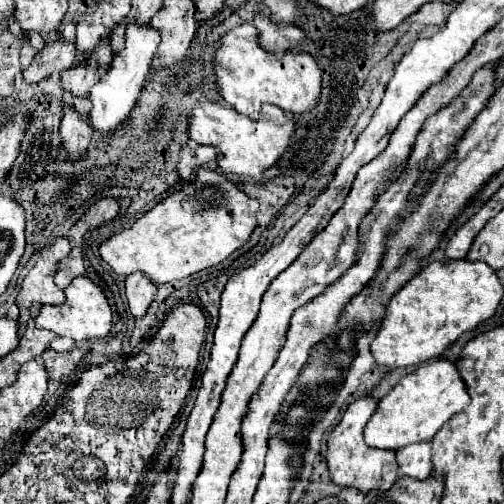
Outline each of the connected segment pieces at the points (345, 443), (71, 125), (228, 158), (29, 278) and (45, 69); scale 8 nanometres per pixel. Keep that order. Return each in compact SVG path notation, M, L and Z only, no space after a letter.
M362 396L356 402L352 402L342 420L334 426L332 434L328 436L328 470L330 478L340 484L340 486L354 486L360 492L370 492L372 488L376 490L388 490L392 482L398 478L398 464L396 464L396 452L394 450L382 450L382 448L372 448L364 442L364 426L372 418L372 414L378 408L378 398L374 396Z
M66 108L60 122L62 148L66 150L66 162L74 164L86 156L86 148L92 138L92 128L86 120L80 120L80 114L74 108Z
M210 102L198 104L192 112L188 132L190 132L192 140L206 145L199 145L200 147L197 147L196 150L194 150L194 146L182 148L178 174L180 174L180 178L190 180L190 176L194 176L198 172L198 168L216 161L218 152L218 166L224 172L262 180L264 170L274 166L282 158L282 154L288 150L288 146L292 144L294 130L296 130L294 116L286 116L286 112L282 108L272 106L272 104L264 104L258 120L250 120L248 116L238 114L234 108L228 108L222 104L210 104Z
M58 238L50 248L42 252L34 268L26 274L16 298L16 304L20 308L20 320L18 320L20 336L26 332L32 304L56 306L66 300L64 292L54 284L54 274L56 274L56 264L68 258L68 254L70 254L70 242L66 238Z
M54 40L34 56L30 68L24 70L24 80L40 82L52 76L54 72L70 70L72 66L78 64L78 60L80 60L80 54L76 52L74 44L62 44L60 40Z

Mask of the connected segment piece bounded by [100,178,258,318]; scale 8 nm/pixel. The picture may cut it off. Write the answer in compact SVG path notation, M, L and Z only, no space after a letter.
M196 178L196 194L186 196L176 192L158 202L130 228L106 240L100 246L100 256L116 274L126 276L128 308L136 318L142 318L156 298L158 288L154 284L166 284L192 276L204 268L220 264L236 248L240 248L256 228L256 210L258 200L248 198L232 182L198 184Z

